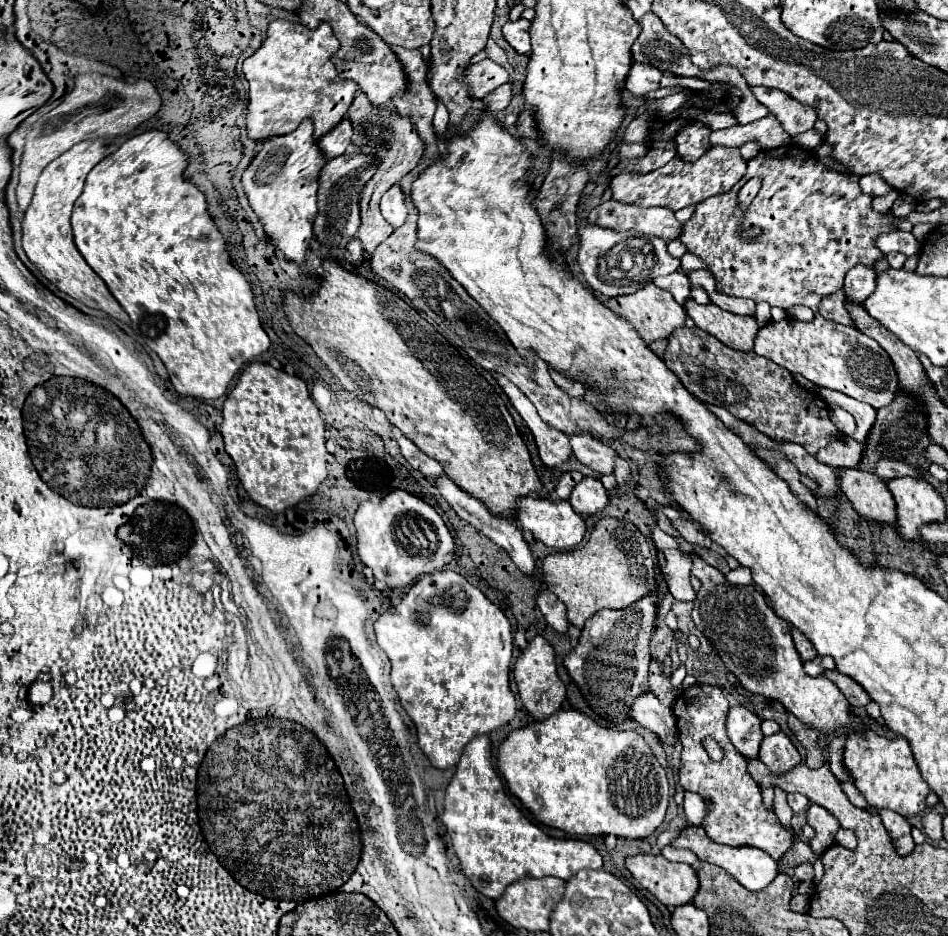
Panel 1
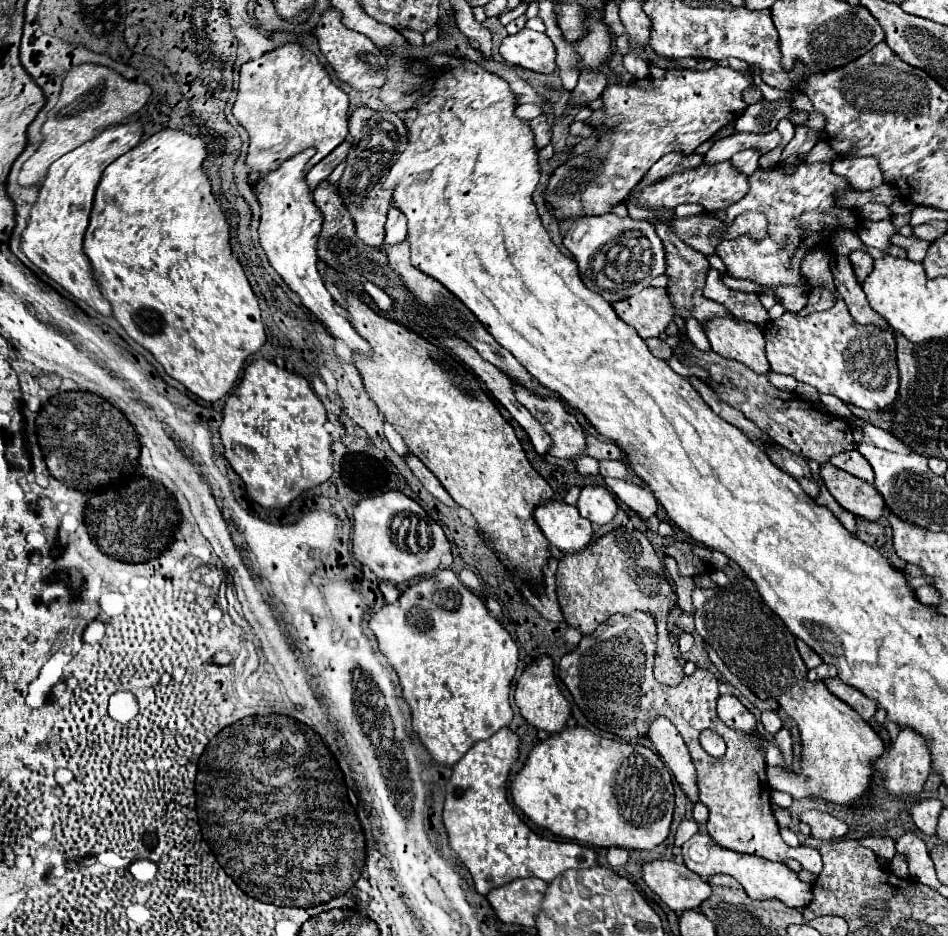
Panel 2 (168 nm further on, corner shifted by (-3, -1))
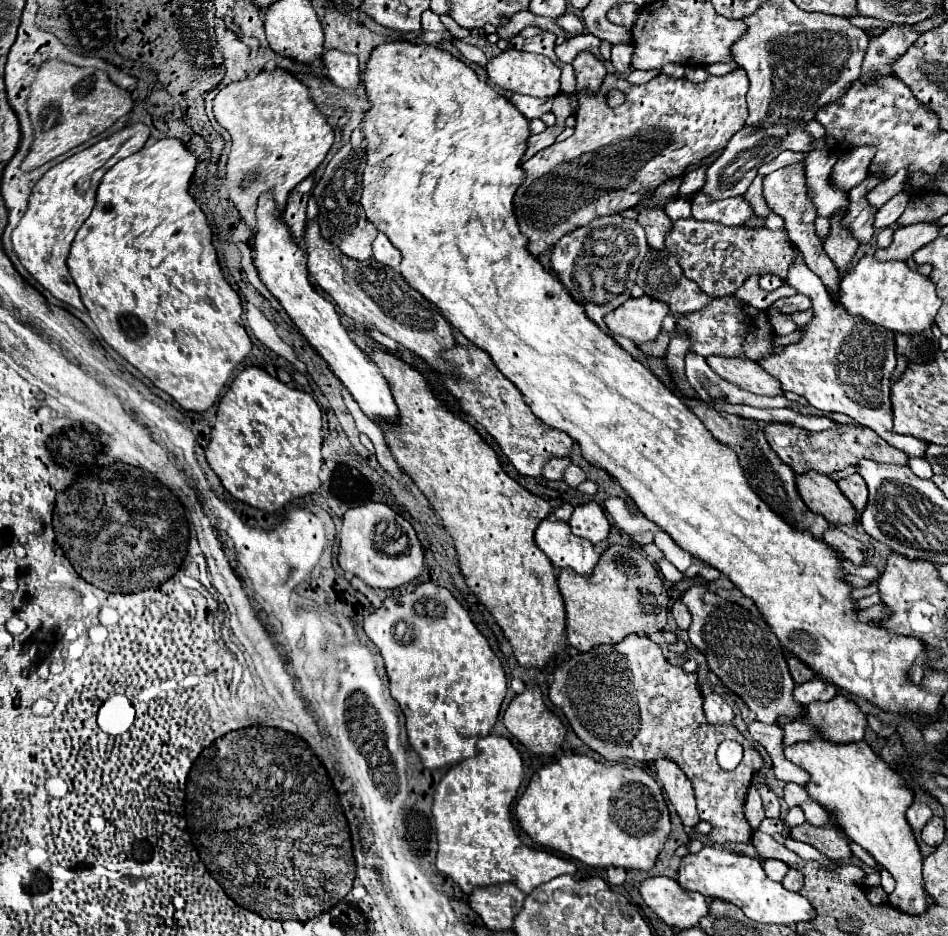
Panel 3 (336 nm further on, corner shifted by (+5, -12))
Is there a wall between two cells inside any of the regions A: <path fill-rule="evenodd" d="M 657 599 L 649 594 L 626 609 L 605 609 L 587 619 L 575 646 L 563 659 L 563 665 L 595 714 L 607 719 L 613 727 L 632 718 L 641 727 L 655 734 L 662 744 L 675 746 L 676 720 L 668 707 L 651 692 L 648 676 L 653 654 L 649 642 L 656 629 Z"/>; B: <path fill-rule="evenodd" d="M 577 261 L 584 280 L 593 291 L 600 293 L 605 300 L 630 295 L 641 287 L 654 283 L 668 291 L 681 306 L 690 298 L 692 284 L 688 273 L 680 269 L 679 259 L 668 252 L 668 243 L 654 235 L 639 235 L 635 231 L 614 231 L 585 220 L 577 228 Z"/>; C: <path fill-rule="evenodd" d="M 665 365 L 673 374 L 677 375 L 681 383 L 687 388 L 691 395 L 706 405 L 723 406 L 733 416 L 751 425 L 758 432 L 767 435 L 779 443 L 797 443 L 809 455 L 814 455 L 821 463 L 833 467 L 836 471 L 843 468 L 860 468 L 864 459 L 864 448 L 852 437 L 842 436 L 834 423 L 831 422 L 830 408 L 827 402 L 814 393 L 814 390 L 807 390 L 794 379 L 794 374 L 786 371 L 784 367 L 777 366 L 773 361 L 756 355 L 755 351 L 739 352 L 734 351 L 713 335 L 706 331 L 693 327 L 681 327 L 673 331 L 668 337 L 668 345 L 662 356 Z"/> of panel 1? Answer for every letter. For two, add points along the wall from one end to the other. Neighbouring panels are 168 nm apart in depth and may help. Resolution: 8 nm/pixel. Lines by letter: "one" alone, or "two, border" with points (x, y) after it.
A: two, border (650, 692), (646, 691), (632, 704), (631, 717)
B: two, border (679, 269), (657, 276), (653, 282)
C: two, border (842, 438), (832, 440), (815, 455)

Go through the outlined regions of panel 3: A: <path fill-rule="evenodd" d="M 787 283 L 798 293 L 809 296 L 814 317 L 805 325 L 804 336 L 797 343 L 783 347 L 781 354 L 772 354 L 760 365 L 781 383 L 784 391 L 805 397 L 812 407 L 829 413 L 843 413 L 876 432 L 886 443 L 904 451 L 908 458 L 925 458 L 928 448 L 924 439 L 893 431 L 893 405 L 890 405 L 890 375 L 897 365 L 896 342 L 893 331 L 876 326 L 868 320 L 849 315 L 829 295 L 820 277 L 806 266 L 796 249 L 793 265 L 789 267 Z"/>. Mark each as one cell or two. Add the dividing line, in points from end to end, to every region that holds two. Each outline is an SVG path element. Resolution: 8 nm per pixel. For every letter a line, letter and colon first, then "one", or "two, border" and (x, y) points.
A: one

